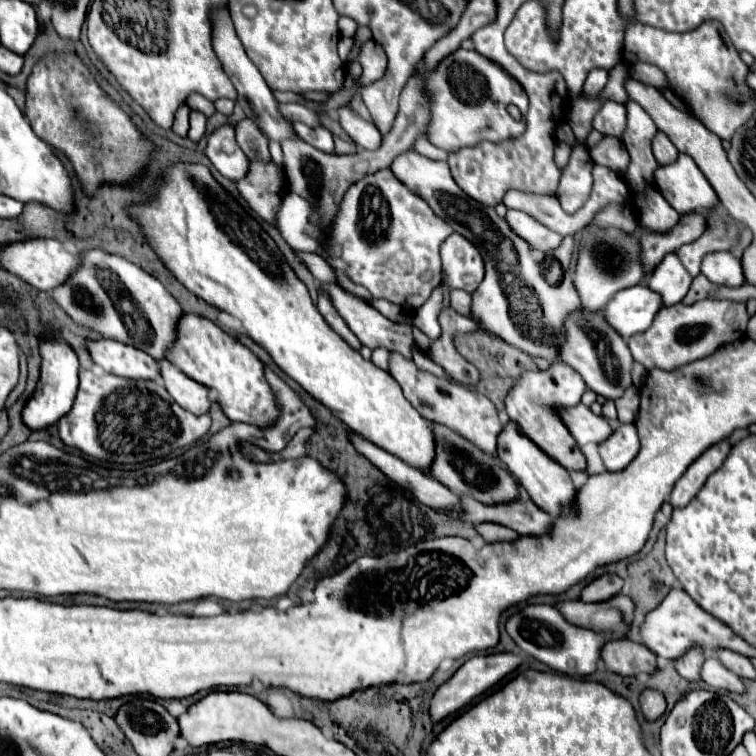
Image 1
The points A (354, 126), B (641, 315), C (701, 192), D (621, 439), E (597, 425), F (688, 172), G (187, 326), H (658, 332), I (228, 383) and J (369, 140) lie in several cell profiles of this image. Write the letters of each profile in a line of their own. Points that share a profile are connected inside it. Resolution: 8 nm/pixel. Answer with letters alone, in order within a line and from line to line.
A J
B
C F
D
E
G I
H

